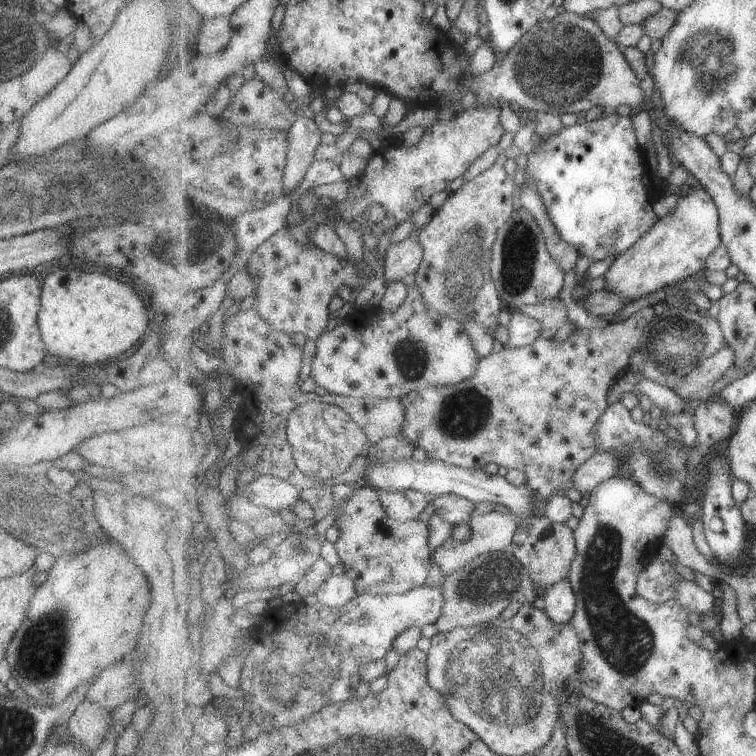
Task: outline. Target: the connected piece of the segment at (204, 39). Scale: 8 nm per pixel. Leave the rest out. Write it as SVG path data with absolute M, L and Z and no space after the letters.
M221 16L207 19L199 35L198 53L216 54L225 51L231 40L232 20Z

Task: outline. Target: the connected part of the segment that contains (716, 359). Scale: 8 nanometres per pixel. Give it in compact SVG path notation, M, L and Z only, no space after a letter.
M726 345L717 354L705 359L697 368L693 368L674 391L685 401L708 401L713 394L719 394L714 392L714 387L734 366L735 353Z

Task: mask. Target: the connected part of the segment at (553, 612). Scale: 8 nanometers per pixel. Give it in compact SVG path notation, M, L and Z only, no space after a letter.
M568 579L551 586L542 594L545 614L553 620L553 623L558 625L572 623L577 607L577 596Z

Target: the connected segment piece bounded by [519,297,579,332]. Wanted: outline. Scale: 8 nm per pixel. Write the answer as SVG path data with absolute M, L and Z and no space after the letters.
M558 297L547 300L547 302L523 306L519 312L527 314L535 318L535 320L539 320L543 329L557 331L558 328L561 328L566 322L570 322L567 324L572 326L575 332L579 330L579 328L576 328L575 324L567 318L567 306L565 306L565 302Z

